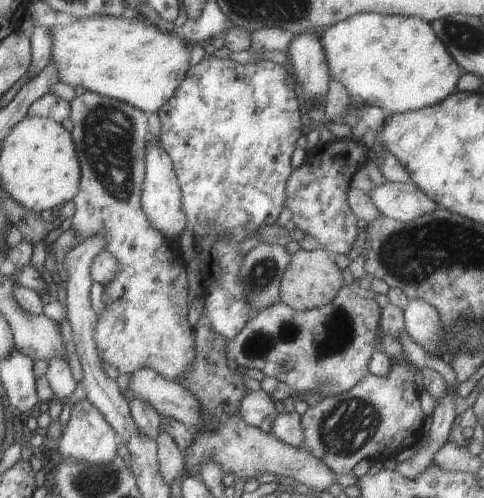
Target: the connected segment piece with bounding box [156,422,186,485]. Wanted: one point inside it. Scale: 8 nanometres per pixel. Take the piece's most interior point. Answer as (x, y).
(171, 459)

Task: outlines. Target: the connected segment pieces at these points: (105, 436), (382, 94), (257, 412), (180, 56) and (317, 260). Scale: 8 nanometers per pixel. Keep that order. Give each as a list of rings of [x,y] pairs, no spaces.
[[[87,398],[72,404],[72,416],[68,422],[60,442],[54,448],[58,461],[74,458],[74,462],[86,462],[88,466],[102,466],[114,462],[118,456],[119,439],[108,420],[93,406]]]
[[[364,12],[324,28],[320,36],[330,75],[342,82],[351,96],[362,98],[365,106],[379,107],[387,113],[404,113],[434,106],[457,90],[458,81],[465,74],[446,50],[444,42],[434,33],[432,24],[424,22],[422,18]]]
[[[262,390],[250,392],[248,396],[242,398],[238,410],[240,410],[240,418],[246,424],[260,428],[266,433],[270,433],[272,422],[275,422],[274,418],[281,413],[276,410],[276,402]]]
[[[133,13],[123,17],[82,17],[66,25],[54,26],[51,30],[54,40],[51,61],[58,68],[58,78],[62,83],[74,88],[82,86],[89,92],[126,102],[145,113],[156,113],[160,110],[174,95],[190,68],[193,44],[176,31],[163,31],[147,18]]]
[[[323,248],[314,251],[301,249],[292,255],[292,260],[284,272],[280,300],[281,303],[296,311],[314,309],[333,302],[342,286],[344,286],[343,270],[338,268],[327,250]]]

